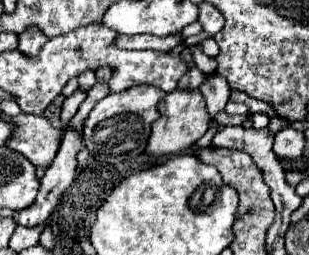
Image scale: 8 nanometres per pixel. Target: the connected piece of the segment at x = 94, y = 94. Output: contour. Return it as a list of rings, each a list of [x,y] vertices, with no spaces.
[[[96,83],[87,93],[86,100],[80,105],[78,112],[71,119],[71,124],[83,137],[83,123],[94,106],[110,93],[107,83]]]

